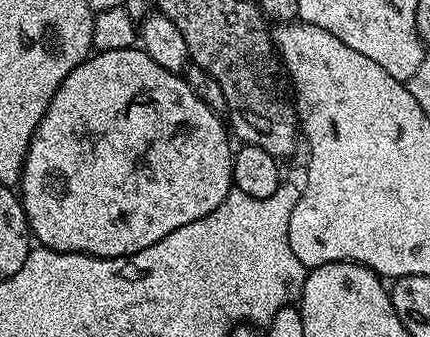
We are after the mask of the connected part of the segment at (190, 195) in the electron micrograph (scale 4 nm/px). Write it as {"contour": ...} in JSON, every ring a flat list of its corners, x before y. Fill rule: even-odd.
{"contour":[[141,48,120,51,99,50,91,53,86,61,72,68,64,84,56,88,56,96,52,96,30,141,22,165,20,183,20,201,26,213,26,223,30,226,30,233,39,247,59,250,62,253,91,254,97,258,123,258,140,252,156,244,156,240,164,240,168,232,184,228,184,224,192,224,192,220,200,220,216,208,220,208,222,201,230,195,234,176,234,150,230,142,232,143,232,138,223,115,217,110,208,108,208,104,204,104,204,100,200,100,200,96,192,92,182,74,173,74,168,72,168,68,160,68,160,64,156,64,156,60,152,60,152,56,148,56]]}

